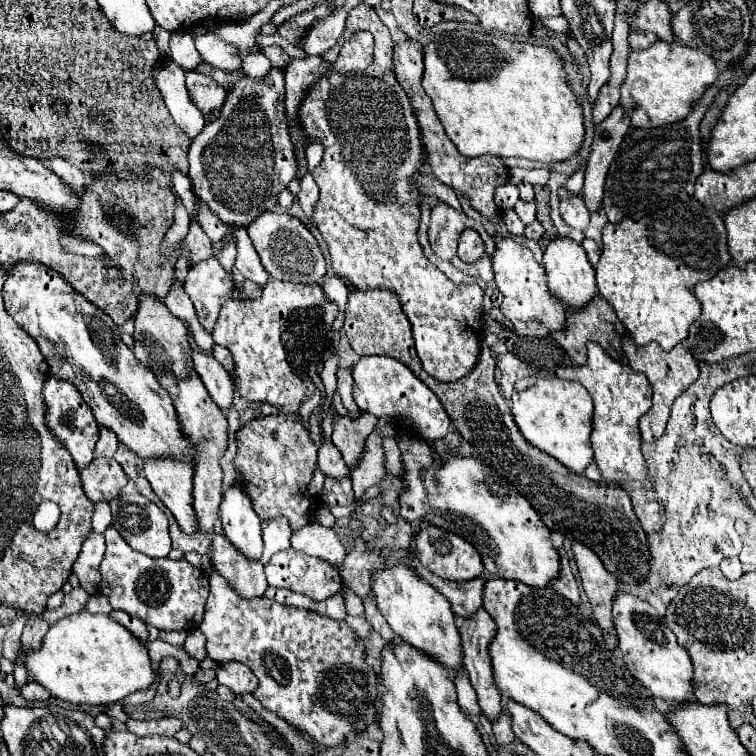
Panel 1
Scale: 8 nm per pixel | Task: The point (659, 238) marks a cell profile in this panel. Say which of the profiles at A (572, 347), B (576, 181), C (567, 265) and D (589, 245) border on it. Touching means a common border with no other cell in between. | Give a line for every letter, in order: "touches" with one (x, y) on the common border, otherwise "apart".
A: touches (609, 305)
B: apart
C: touches (595, 281)
D: touches (599, 257)

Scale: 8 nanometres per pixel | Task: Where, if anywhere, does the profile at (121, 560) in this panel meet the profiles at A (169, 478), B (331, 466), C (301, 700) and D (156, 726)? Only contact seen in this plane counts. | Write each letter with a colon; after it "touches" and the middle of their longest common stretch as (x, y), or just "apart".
A: apart
B: apart
C: touches (206, 599)
D: apart

